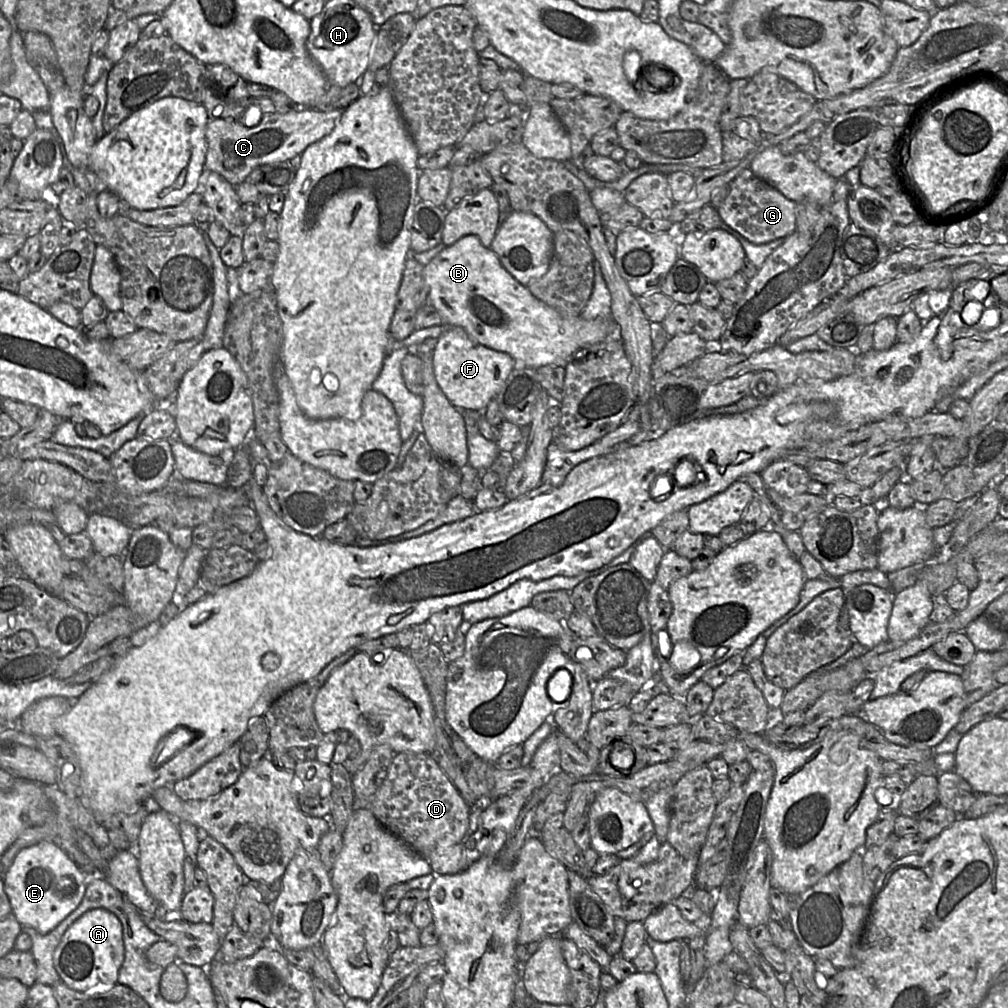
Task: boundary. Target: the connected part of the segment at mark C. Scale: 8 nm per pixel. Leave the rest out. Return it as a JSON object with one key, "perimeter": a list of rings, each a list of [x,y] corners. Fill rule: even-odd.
{"perimeter":[[[295,108],[286,113],[273,113],[262,118],[252,127],[245,126],[234,118],[210,119],[206,127],[207,153],[205,168],[216,172],[233,186],[244,182],[250,172],[262,164],[289,161],[302,152],[312,143],[330,134],[344,109],[318,110],[315,108]]]}

